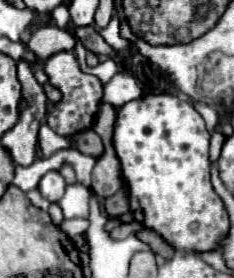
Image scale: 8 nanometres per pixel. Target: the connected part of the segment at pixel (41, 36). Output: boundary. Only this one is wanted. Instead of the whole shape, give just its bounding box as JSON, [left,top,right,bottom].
[27,26,75,60]

